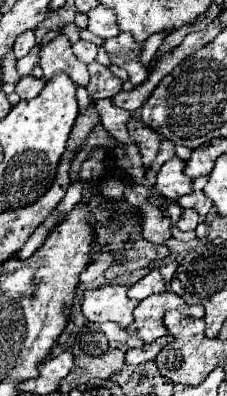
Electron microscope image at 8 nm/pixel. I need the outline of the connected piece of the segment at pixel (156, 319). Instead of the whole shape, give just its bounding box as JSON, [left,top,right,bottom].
[127,291,205,343]

